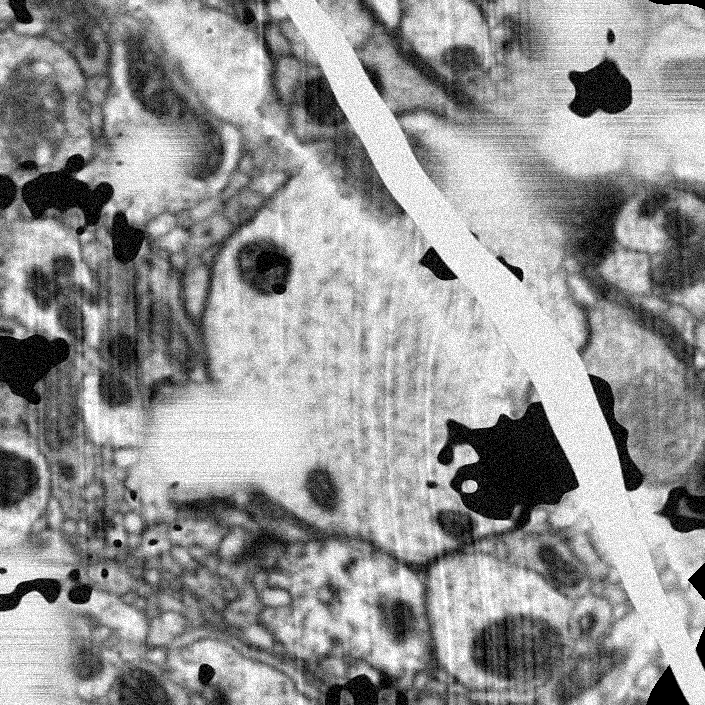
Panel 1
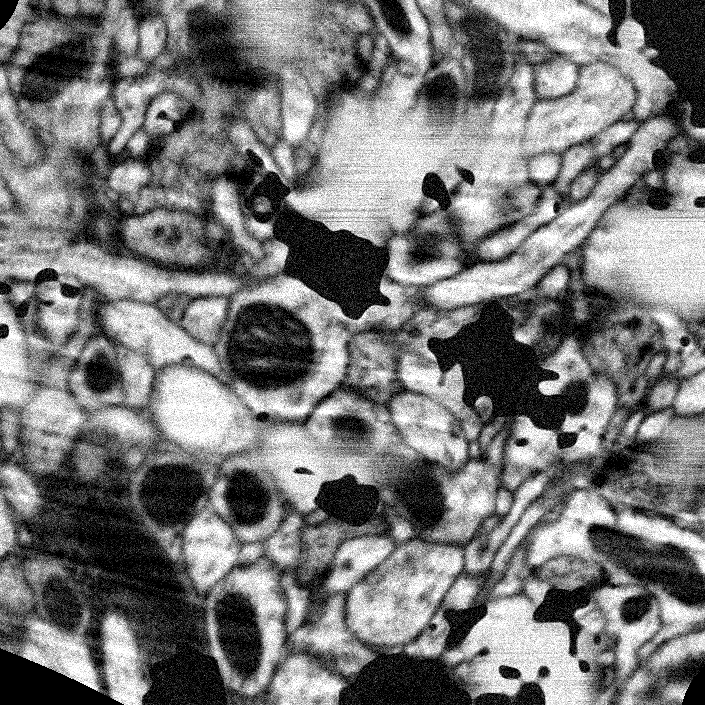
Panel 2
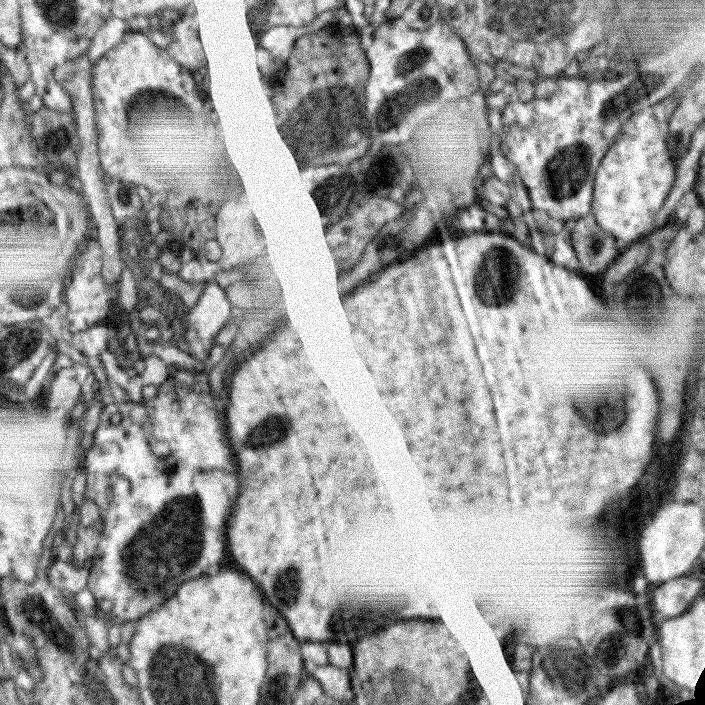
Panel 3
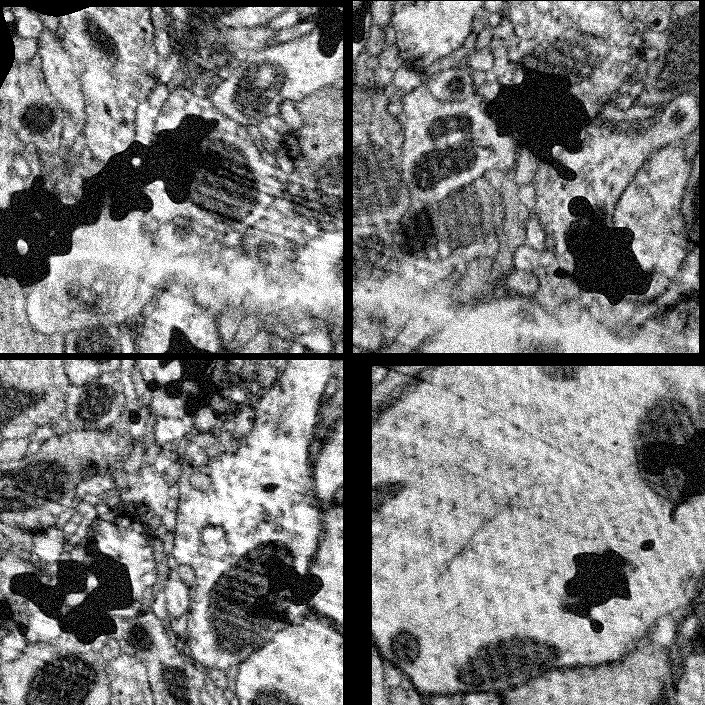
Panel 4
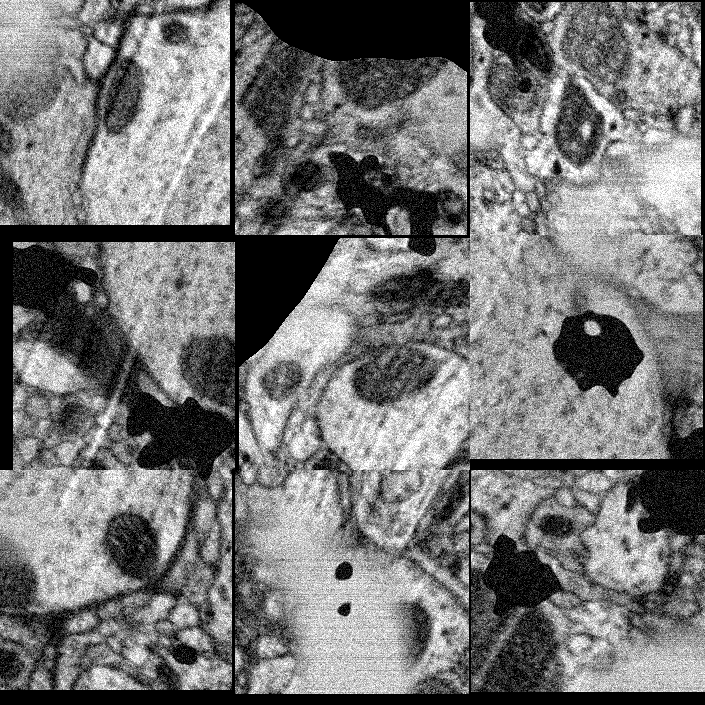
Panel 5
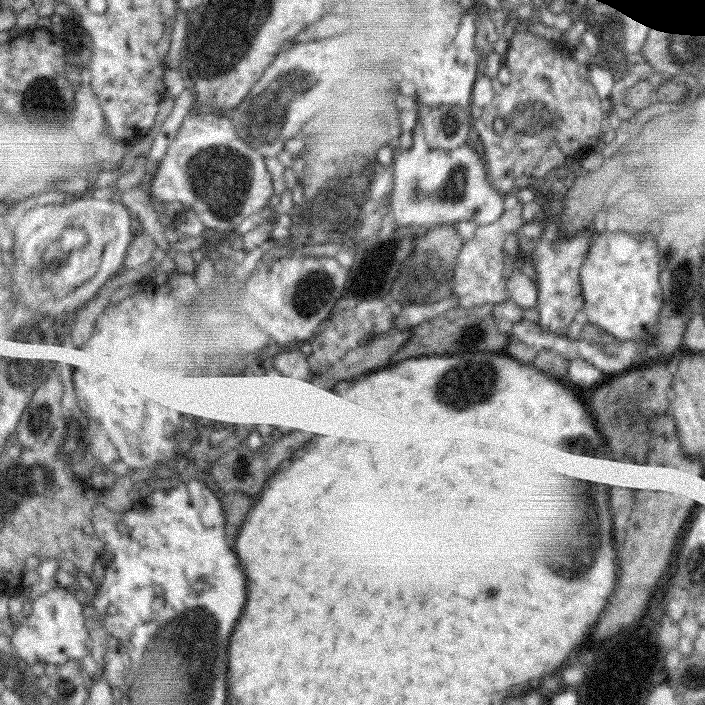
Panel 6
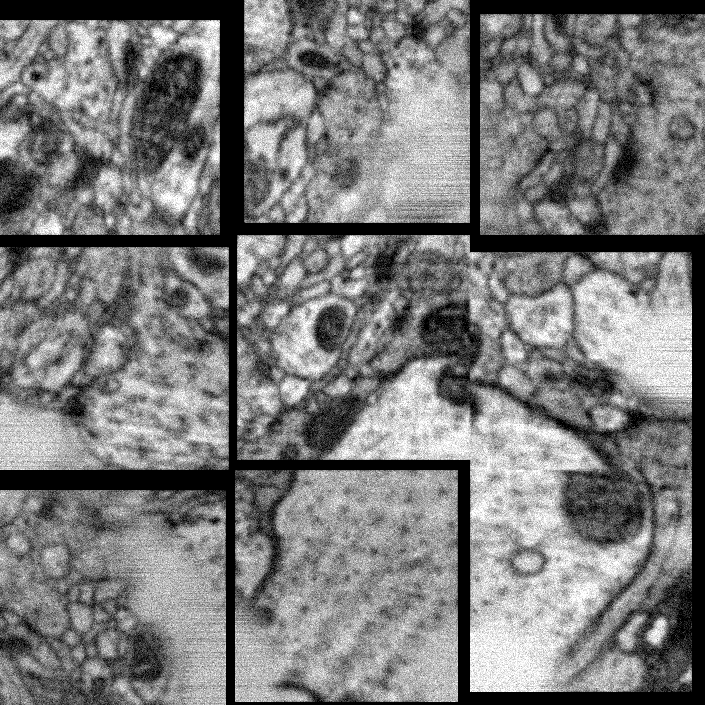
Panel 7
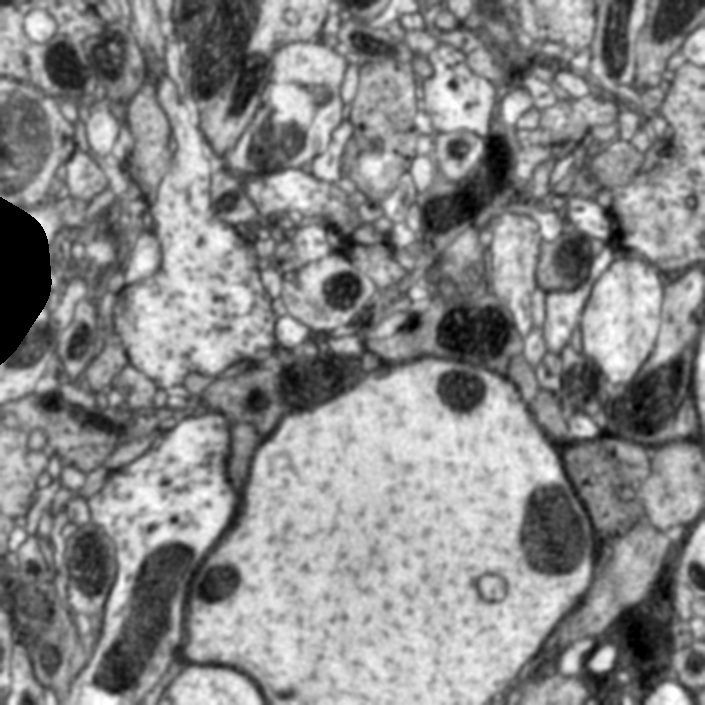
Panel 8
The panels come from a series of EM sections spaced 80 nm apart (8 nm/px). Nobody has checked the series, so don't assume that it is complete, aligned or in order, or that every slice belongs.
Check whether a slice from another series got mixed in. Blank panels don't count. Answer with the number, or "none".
2

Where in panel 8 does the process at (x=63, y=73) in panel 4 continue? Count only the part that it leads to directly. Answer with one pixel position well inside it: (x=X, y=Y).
(x=102, y=129)

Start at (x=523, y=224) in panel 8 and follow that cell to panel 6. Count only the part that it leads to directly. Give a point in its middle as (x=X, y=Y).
(x=479, y=274)

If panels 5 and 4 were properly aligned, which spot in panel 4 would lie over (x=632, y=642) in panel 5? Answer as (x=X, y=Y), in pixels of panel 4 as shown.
(x=188, y=524)

